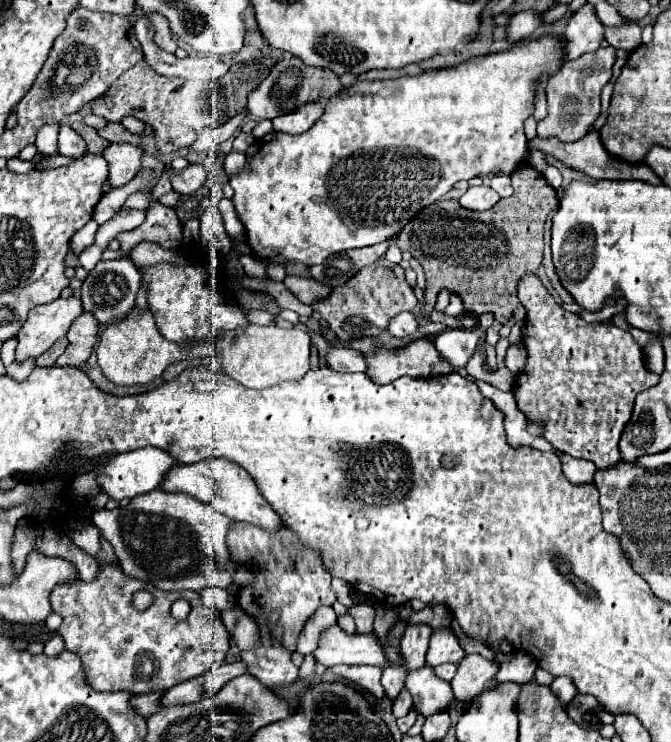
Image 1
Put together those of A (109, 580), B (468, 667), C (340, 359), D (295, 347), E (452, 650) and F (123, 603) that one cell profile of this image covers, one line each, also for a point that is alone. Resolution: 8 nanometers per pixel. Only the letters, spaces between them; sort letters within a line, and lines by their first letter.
A F
B
C
D
E

